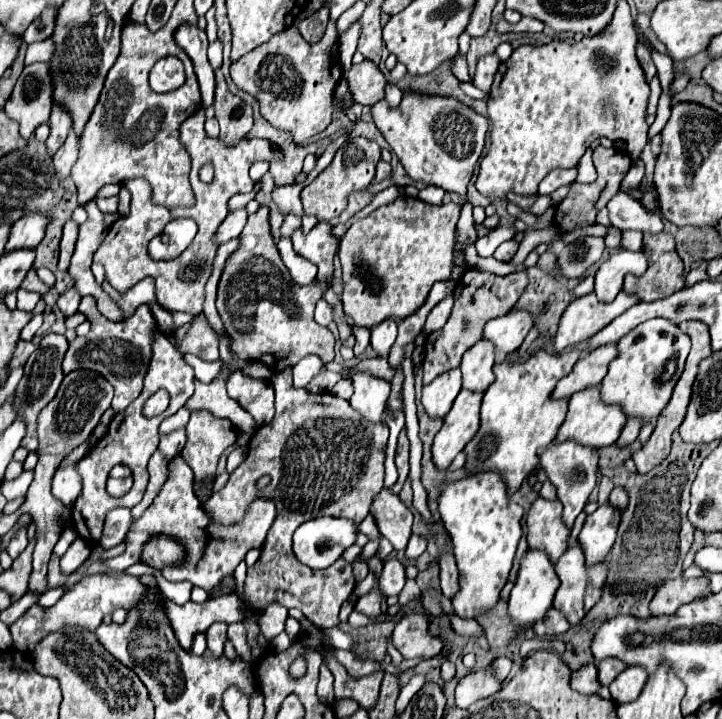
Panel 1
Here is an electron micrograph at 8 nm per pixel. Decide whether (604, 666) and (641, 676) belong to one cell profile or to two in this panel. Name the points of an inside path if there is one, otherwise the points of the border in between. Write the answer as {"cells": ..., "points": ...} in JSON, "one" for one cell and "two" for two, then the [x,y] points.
{"cells":"two","points":[[608,687],[616,679],[616,676],[618,676],[618,674],[624,672],[627,666]]}

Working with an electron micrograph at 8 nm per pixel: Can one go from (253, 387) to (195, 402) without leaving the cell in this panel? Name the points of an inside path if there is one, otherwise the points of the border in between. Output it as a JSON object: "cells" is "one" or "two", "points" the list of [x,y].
{"cells":"two","points":[[234,371],[230,372],[227,377],[226,386],[228,394],[230,398],[233,398],[245,411],[252,415],[252,418],[254,418],[259,427]]}

